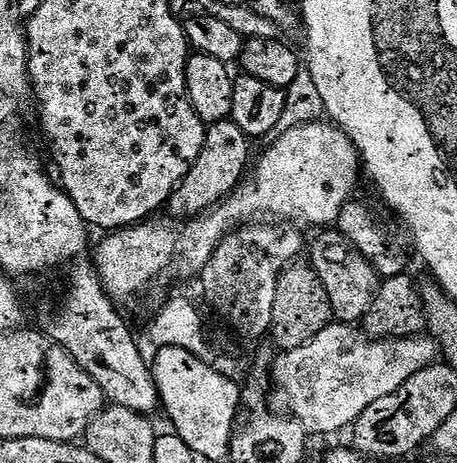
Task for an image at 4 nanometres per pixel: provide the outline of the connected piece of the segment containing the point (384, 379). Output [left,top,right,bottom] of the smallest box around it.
[271,323,439,434]

